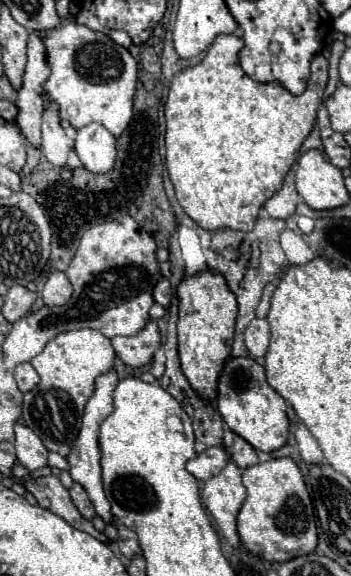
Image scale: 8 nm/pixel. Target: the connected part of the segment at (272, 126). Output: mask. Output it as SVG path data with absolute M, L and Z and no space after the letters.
M234 34L218 36L198 66L186 68L170 80L170 92L164 106L166 168L182 210L204 230L232 228L246 232L254 228L258 210L272 194L280 190L286 172L296 160L296 152L310 134L328 82L328 62L322 54L316 54L316 66L312 68L314 84L312 88L308 84L300 96L292 96L278 84L258 84L240 68L238 52L242 48L242 38Z

